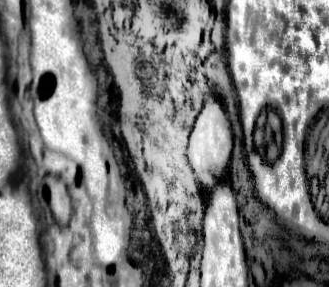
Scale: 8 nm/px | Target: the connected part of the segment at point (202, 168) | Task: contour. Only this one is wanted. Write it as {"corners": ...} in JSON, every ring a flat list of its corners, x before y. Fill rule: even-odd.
{"corners":[[209,95,203,101,203,109,195,119,195,127,191,131,189,147,187,147,187,157,189,157,189,163,195,171,195,177,199,179,199,183,205,189,211,189,217,181,221,181,225,177,225,171,227,171,227,165,231,159,231,151,233,151,231,121,225,113,225,107,221,105,221,99,217,95]]}

